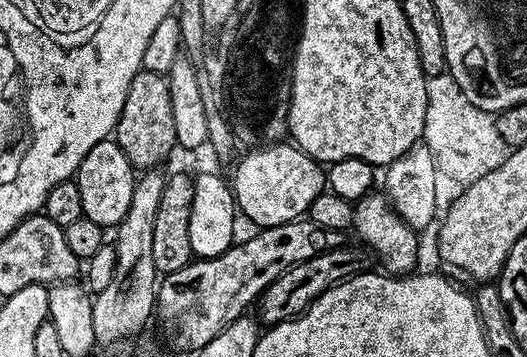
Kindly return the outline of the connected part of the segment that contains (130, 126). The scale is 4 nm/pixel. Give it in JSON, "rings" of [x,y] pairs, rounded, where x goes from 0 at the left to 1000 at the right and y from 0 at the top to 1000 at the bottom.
{"rings":[[[268,190],[239,255],[239,289],[231,289],[231,322],[216,364],[216,392],[231,412],[252,476],[288,479],[336,415],[330,378],[330,311],[323,300],[323,244],[313,207]]]}

